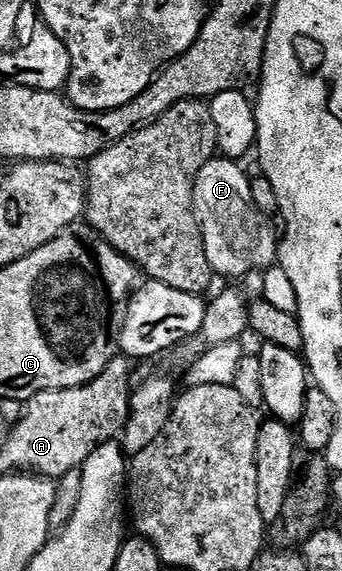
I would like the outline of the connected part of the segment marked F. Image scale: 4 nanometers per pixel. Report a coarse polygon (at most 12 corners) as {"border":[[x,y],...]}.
{"border":[[227,158],[194,186],[206,258],[220,276],[278,260],[278,232]]}

